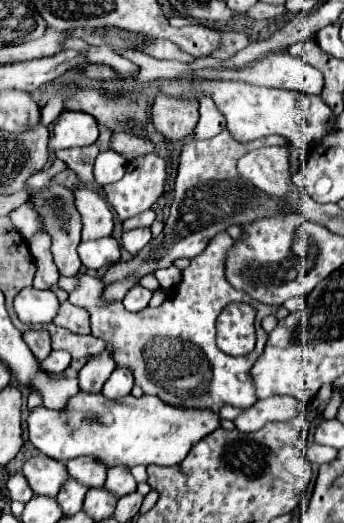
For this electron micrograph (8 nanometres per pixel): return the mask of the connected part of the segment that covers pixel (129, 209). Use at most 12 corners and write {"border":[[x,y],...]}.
{"border":[[131,160],[119,182],[103,188],[123,222],[163,194],[165,160]]}

